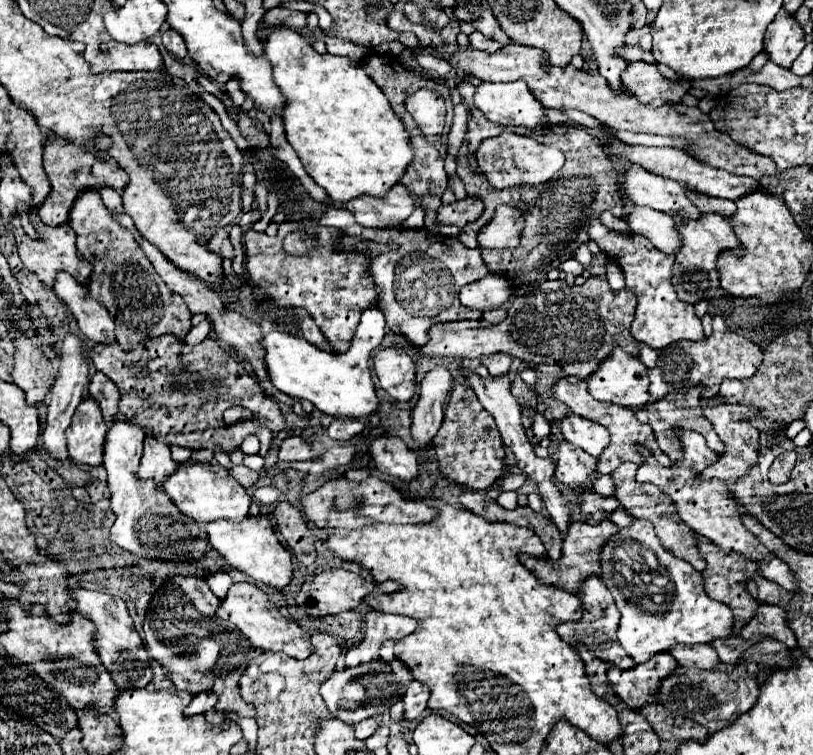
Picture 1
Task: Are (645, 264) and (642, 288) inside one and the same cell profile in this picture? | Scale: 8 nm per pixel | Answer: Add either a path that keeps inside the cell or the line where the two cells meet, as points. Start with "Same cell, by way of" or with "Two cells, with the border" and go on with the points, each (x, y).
Same cell, by way of (637, 276)

